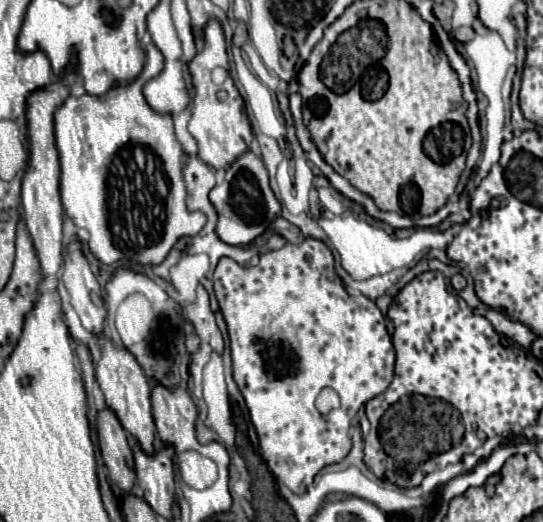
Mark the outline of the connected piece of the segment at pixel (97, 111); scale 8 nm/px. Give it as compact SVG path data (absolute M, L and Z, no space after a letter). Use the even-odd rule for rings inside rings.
M150 45L146 47L146 65L140 73L140 77L124 87L114 87L110 93L106 93L104 99L82 95L80 99L68 97L54 113L54 137L56 137L56 149L60 157L60 199L64 205L66 217L74 221L76 227L82 227L88 231L88 249L90 253L104 265L122 263L130 265L146 265L156 267L160 265L170 249L176 245L182 237L196 237L202 227L206 225L206 217L202 213L190 213L186 209L186 183L184 183L184 163L186 153L176 139L174 133L174 121L170 113L156 113L144 99L144 85L162 73L164 69L164 57L162 53ZM162 169L166 183L168 183L168 195L162 201L162 211L166 215L164 225L160 223L158 211L158 195L154 191L154 171Z

